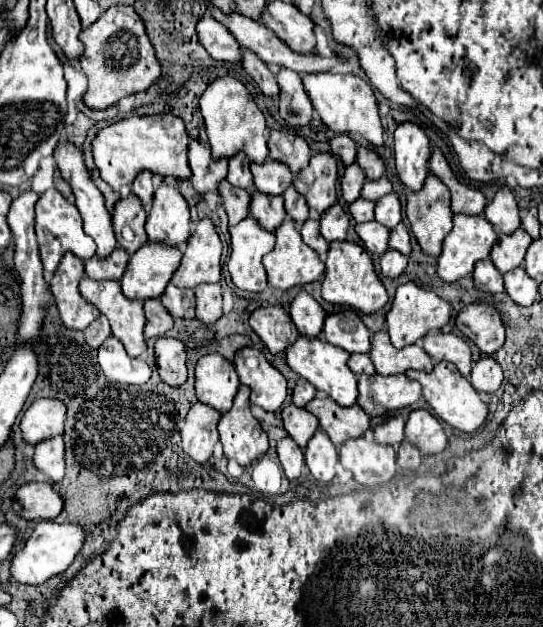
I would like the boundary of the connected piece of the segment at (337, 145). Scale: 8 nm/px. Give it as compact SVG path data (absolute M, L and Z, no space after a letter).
M340 134L340 136L334 136L330 140L330 150L334 156L338 156L344 164L352 164L354 162L354 152L356 152L356 144L352 138Z

